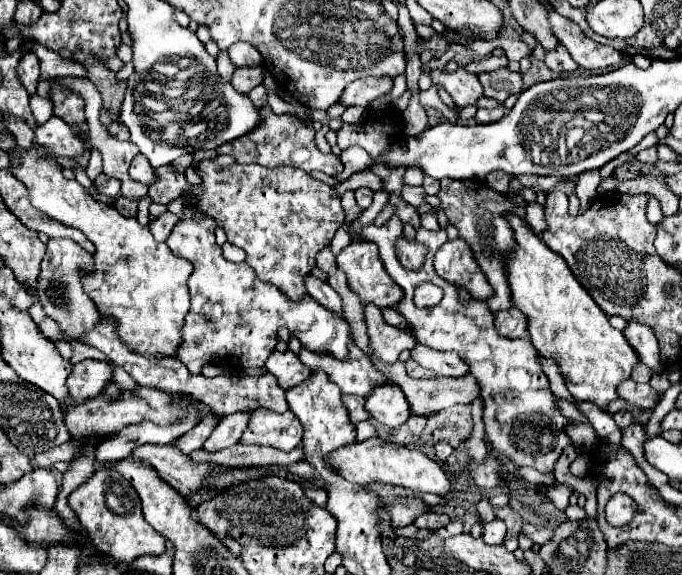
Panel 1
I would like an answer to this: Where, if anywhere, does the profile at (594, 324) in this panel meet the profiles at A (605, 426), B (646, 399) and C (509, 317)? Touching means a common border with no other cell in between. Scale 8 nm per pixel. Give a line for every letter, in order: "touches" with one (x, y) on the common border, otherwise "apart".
A: touches (591, 402)
B: touches (618, 386)
C: touches (525, 318)

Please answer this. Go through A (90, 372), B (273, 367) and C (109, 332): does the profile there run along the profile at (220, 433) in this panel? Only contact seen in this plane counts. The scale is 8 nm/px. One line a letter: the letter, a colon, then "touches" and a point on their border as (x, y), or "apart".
A: apart
B: apart
C: touches (235, 412)

